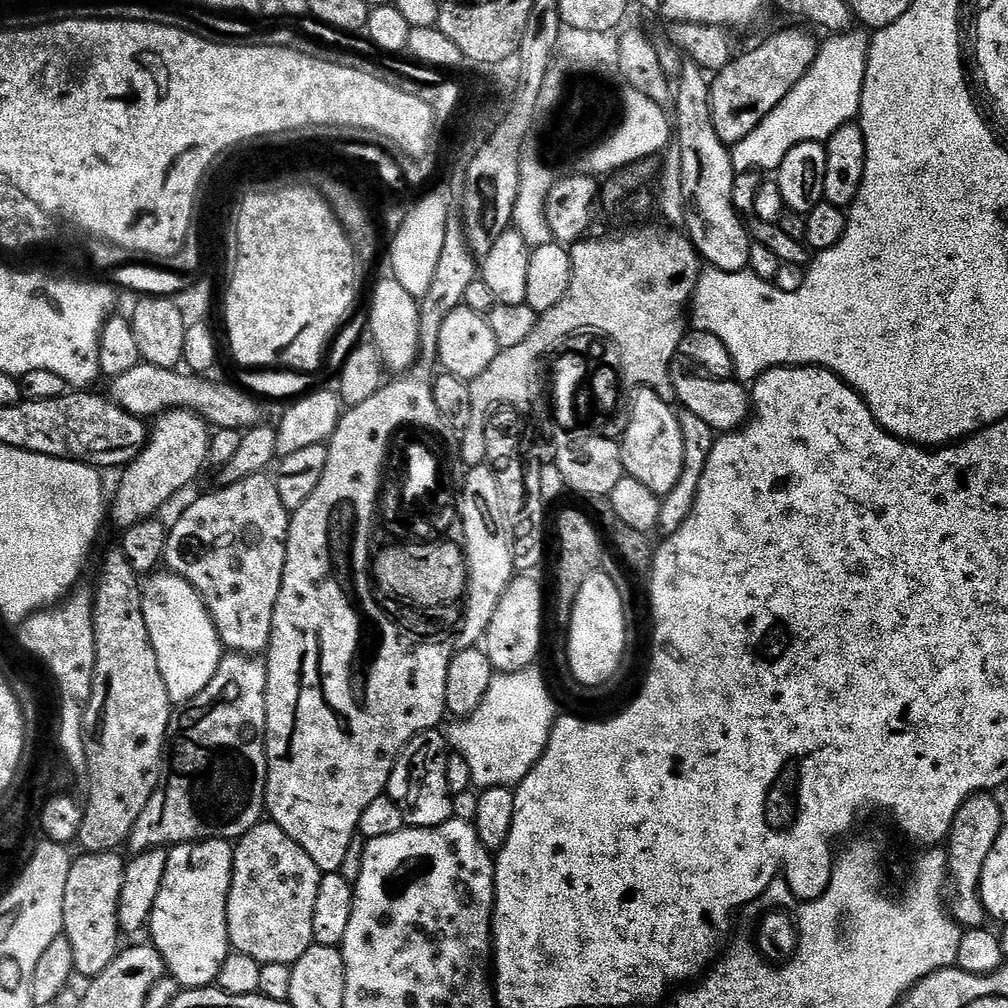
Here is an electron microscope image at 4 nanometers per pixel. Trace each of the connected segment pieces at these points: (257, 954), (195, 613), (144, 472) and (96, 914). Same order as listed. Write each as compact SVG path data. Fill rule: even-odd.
M271 822L255 824L239 840L232 853L232 881L228 891L226 918L228 919L228 942L237 953L248 955L261 966L270 963L293 965L310 950L314 943L314 902L318 902L320 867L290 838Z
M167 570L157 571L143 581L140 609L144 615L148 641L152 643L152 652L156 655L156 669L168 691L169 701L176 706L187 705L214 678L222 659L222 645L216 633L216 627L208 616L208 609L193 587L180 576Z
M169 410L155 417L154 427L150 432L150 439L136 454L136 459L123 469L124 477L116 488L116 501L110 504L110 520L117 524L120 530L132 528L141 520L157 515L163 504L168 504L200 471L204 463L209 463L208 445L210 443L210 425L203 416L192 410Z
M112 850L89 852L80 854L80 857L77 855L72 861L72 869L68 872L68 877L66 878L66 890L64 891L64 901L62 902L62 910L64 911L63 935L68 937L72 947L74 956L73 969L79 975L81 972L86 978L93 978L102 974L106 970L106 966L110 966L110 962L115 959L122 944L120 943L122 931L119 924L118 908L119 894L124 881L125 861L123 859L119 860L116 855L117 853Z

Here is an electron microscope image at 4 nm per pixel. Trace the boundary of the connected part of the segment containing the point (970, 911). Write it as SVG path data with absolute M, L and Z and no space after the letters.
M977 794L971 796L965 804L961 804L958 814L956 815L956 820L952 823L951 833L946 840L946 845L948 844L948 850L946 850L948 872L951 879L952 876L956 879L956 888L960 891L955 894L953 902L952 899L950 902L952 916L961 927L970 930L976 930L985 925L983 922L984 920L986 921L987 912L983 908L978 889L984 875L984 867L988 864L988 860L992 856L992 851L996 849L1000 831L1006 827L1004 812L1000 809L999 802L992 796L995 795Z

